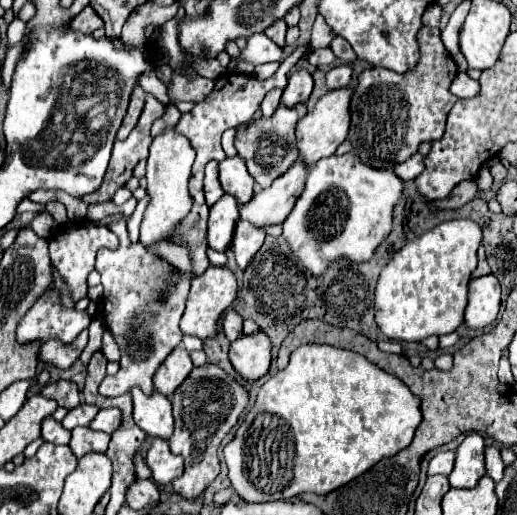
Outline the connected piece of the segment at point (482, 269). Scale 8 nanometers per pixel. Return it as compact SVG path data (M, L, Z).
M480 246L480 250L478 250L478 266L476 266L476 270L472 272L472 278L478 278L478 276L486 276L486 274L490 274L490 266L488 266L488 262L486 262L486 256L484 256L484 248Z

